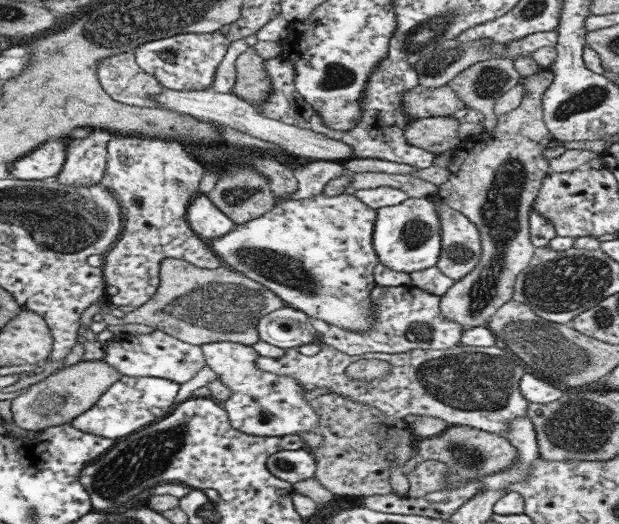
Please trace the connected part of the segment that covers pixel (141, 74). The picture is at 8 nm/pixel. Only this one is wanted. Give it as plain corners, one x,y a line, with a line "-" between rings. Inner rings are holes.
133,52
119,53
98,64
97,76
112,99
136,107
160,108
153,100
162,91
160,82
137,63

